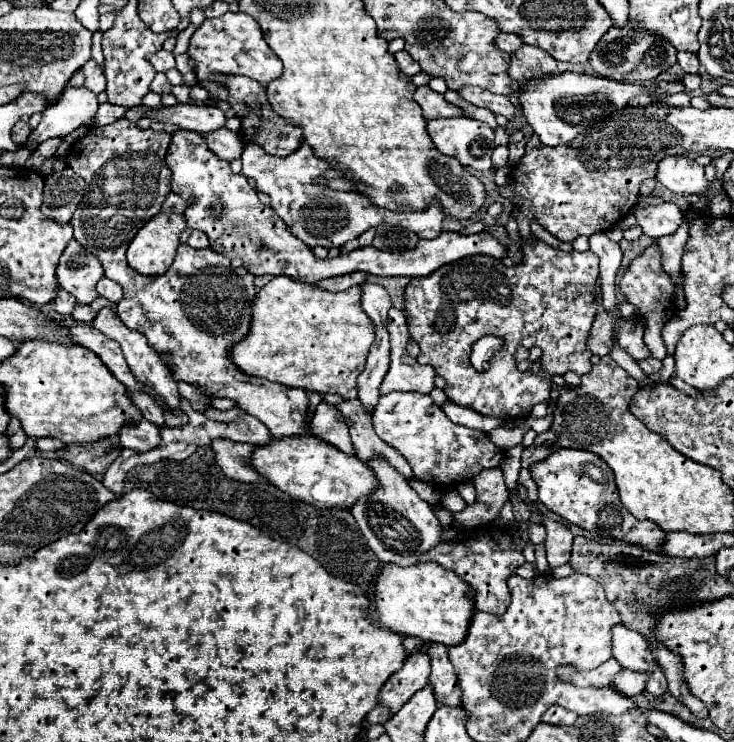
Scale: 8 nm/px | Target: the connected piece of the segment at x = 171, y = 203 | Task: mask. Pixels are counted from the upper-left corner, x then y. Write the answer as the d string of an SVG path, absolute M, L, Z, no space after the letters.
M170 193L162 205L162 211L174 211L174 213L184 213L186 209L186 201L182 201L180 195L174 195Z

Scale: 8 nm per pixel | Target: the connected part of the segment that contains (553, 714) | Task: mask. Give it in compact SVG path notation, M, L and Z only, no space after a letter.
M558 705L550 707L546 715L542 715L542 723L548 723L548 725L574 725L574 721L576 721L576 715Z

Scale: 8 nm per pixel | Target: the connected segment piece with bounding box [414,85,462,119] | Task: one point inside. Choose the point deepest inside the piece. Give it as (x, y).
(434, 106)

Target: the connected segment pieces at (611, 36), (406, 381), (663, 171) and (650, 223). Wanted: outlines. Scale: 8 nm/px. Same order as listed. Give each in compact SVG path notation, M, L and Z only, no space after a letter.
M628 23L624 29L612 27L594 47L590 53L590 65L592 69L608 79L624 81L624 83L648 83L654 81L660 73L670 69L676 63L676 49L666 43L666 39L658 35L646 35L646 31L634 29L632 23Z
M392 307L388 315L388 331L392 343L390 369L382 381L380 393L388 395L392 391L418 391L430 393L434 389L436 371L430 365L420 365L406 353L406 317L400 309Z
M686 155L664 157L656 167L656 179L678 195L698 193L706 189L704 167L700 167L694 159Z
M658 203L658 205L640 207L640 209L636 207L634 217L648 237L660 239L666 235L674 235L678 231L678 227L682 225L684 213L674 203Z

